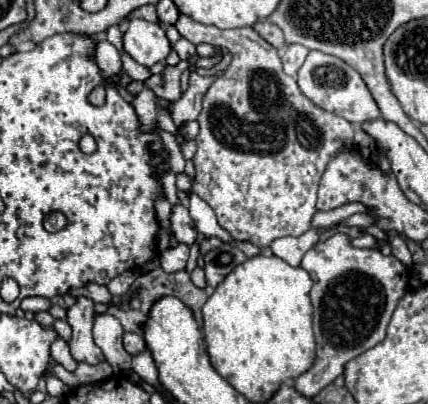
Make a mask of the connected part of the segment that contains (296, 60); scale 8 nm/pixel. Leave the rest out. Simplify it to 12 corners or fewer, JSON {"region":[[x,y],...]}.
{"region":[[290,44],[282,56],[284,72],[296,76],[308,56],[302,44]]}

